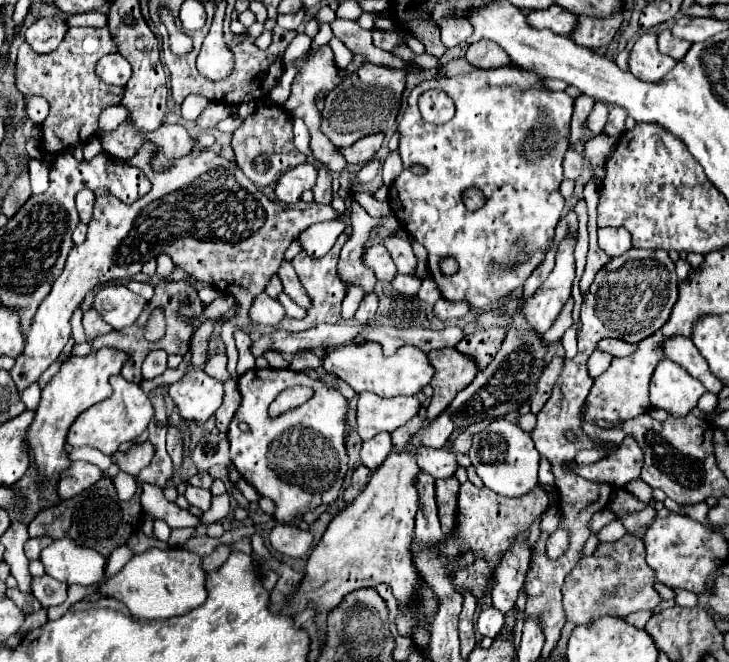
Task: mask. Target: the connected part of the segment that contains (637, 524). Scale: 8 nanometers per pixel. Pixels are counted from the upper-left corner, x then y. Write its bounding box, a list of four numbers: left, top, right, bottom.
[620,505,656,537]

